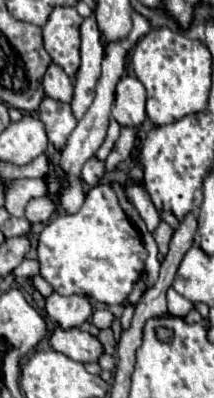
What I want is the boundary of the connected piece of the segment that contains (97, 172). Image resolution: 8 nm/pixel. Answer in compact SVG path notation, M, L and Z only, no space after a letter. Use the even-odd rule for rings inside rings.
M90 158L86 164L84 164L84 170L82 170L82 180L92 188L96 184L100 184L104 178L104 162L96 160L96 158Z

